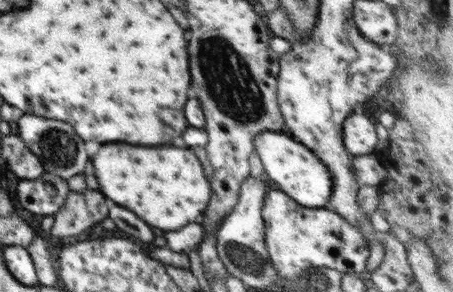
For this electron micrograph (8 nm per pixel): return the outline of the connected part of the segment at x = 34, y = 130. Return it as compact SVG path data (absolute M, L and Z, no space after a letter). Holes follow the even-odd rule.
M28 113L18 114L17 124L19 125L18 136L25 146L39 158L45 172L65 180L87 172L85 168L88 168L89 156L85 150L85 142L75 134L75 130L69 124L57 122L57 120L45 120L45 118ZM77 144L79 144L79 150L77 150Z

